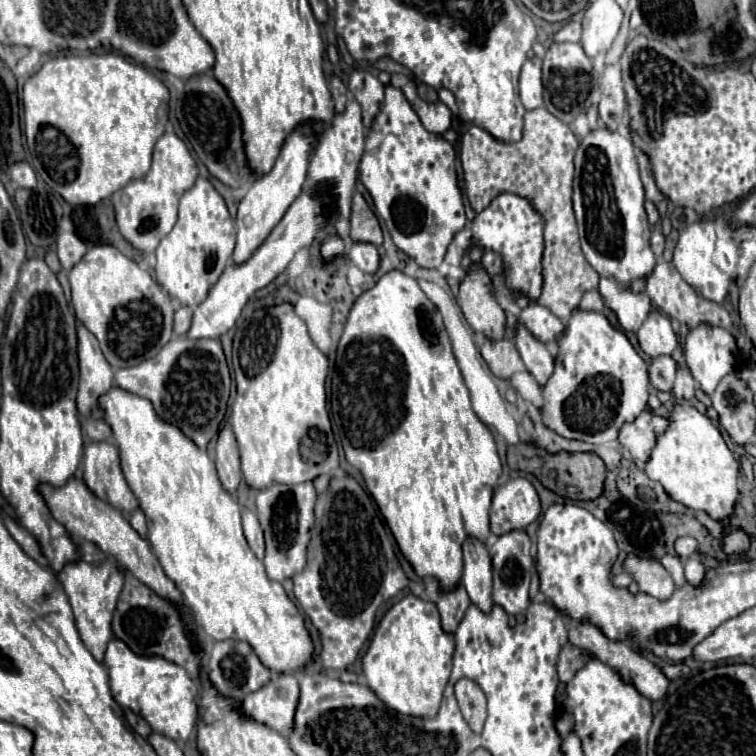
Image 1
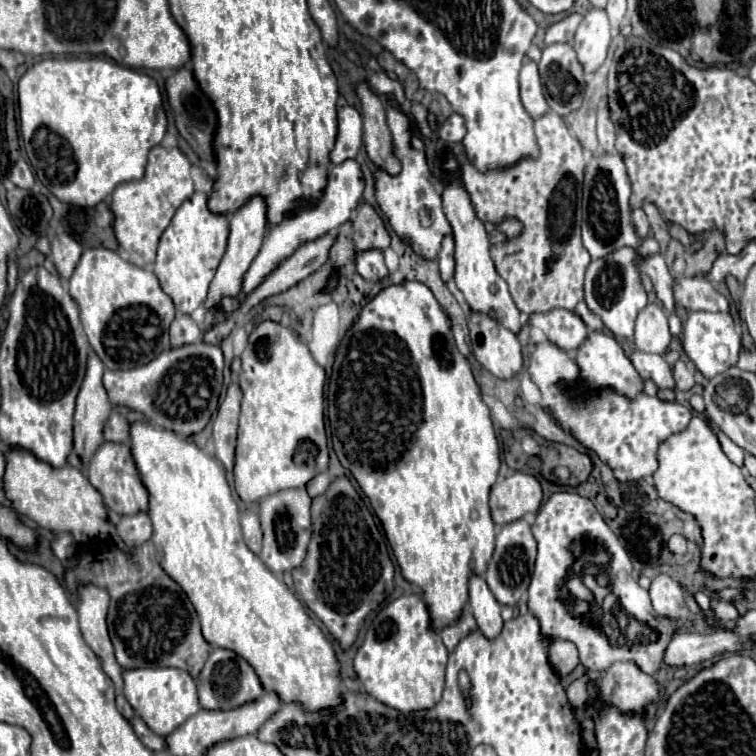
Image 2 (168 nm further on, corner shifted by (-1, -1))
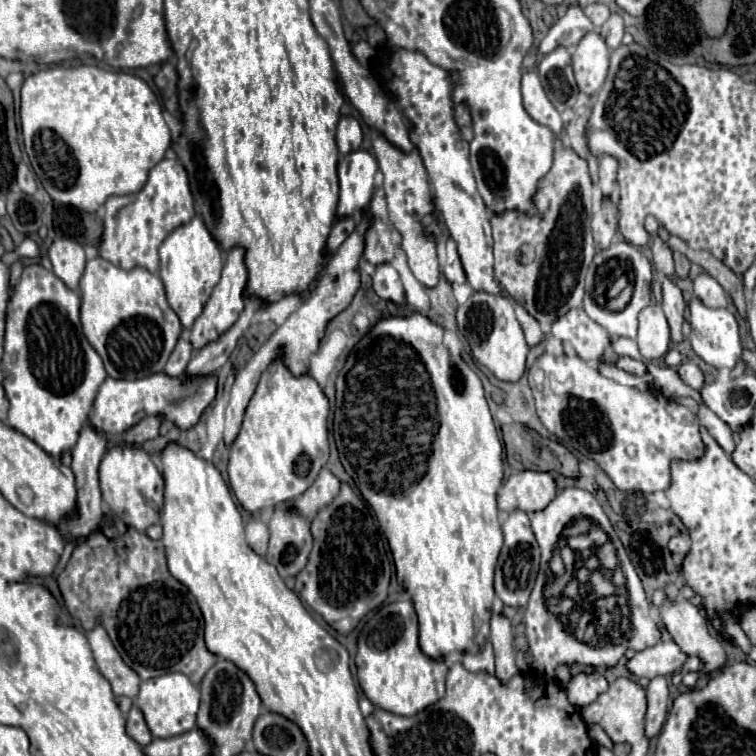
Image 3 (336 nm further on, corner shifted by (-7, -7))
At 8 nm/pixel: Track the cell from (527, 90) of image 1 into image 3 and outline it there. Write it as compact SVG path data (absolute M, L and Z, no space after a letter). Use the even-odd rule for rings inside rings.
M527 71L521 79L521 93L523 93L523 107L525 111L541 125L549 127L553 133L561 133L563 129L563 121L559 111L551 105L551 101L547 99L541 81L537 77L535 71Z

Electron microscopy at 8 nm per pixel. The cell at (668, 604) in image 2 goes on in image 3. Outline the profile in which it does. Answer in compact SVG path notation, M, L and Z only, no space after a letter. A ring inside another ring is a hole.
M679 599L679 601L667 601L661 609L659 609L659 617L661 621L665 623L667 631L671 633L673 641L679 645L679 649L691 657L691 655L697 655L701 659L701 667L699 671L693 671L693 673L687 673L683 677L683 685L685 687L693 687L697 683L697 679L703 675L703 673L711 673L711 671L717 671L725 665L727 661L727 653L723 649L723 645L709 633L709 627L707 627L707 619L699 613L699 609L695 605L691 605L687 599Z

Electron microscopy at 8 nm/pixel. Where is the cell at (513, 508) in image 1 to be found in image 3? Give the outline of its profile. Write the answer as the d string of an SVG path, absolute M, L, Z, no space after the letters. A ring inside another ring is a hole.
M519 471L513 473L499 489L497 505L503 511L541 511L555 499L555 477L543 471Z

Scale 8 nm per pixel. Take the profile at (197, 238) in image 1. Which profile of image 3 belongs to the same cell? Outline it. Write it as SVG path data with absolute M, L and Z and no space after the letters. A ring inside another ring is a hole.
M195 215L189 223L177 227L159 247L161 257L161 281L165 287L167 301L171 309L177 313L181 325L185 329L191 329L191 323L201 315L203 305L207 303L213 287L221 279L223 269L223 253L217 247L215 239L211 239L209 231L203 227L203 221L199 215Z

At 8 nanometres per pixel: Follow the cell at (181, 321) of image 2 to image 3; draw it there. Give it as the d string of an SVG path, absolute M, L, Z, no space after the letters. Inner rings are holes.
M179 339L175 351L171 353L171 357L169 357L167 365L165 365L165 373L167 373L169 377L179 377L179 375L183 375L187 363L189 363L189 359L191 359L191 353L193 353L191 343L185 341L185 339Z

